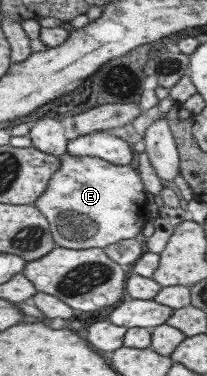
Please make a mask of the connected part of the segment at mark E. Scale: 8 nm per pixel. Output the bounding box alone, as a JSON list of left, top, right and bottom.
[33,152,149,250]

